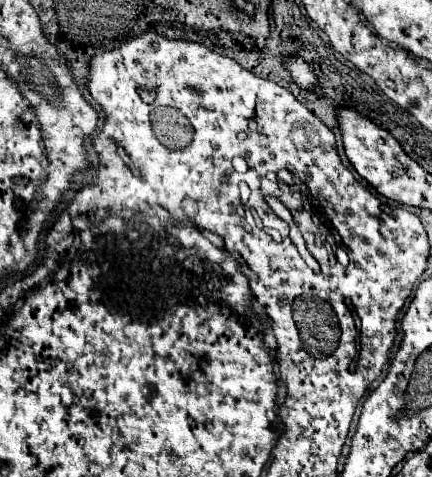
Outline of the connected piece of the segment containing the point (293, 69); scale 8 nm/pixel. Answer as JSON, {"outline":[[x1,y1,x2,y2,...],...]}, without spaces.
{"outline":[[293,56,289,62,287,62,287,70,291,74,291,78,297,82,299,88,313,88,315,86,315,76,311,72,311,68,299,58,299,56]]}

